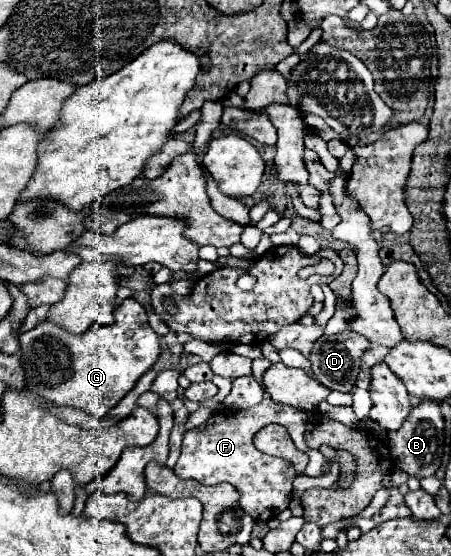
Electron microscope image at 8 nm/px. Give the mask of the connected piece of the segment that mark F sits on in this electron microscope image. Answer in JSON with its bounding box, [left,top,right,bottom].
[173,396,307,520]

